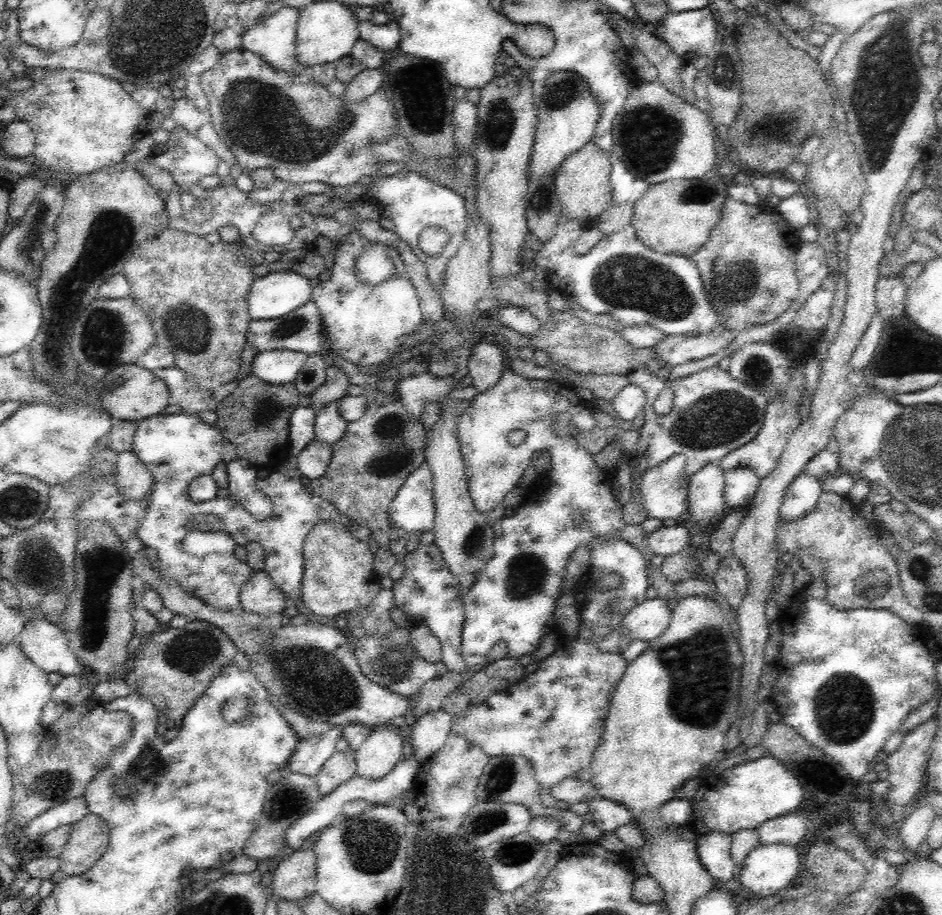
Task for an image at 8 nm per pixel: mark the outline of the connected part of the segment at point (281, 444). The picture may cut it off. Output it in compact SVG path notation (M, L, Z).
M244 372L238 386L217 404L215 426L225 441L236 446L237 458L247 460L256 470L273 472L290 457L289 420L294 409L300 406L300 395L294 381L272 386Z

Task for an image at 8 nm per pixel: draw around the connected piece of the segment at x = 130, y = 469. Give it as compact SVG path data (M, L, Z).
M133 450L119 452L114 469L118 489L129 500L140 502L153 488L154 477L152 478L150 469Z

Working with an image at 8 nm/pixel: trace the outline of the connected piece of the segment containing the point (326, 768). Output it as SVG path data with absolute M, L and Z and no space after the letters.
M334 751L316 774L320 794L332 792L337 786L353 778L356 772L355 755L348 751Z

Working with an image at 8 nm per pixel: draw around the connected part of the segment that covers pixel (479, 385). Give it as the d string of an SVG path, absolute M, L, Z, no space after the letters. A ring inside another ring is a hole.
M480 342L471 350L467 367L472 384L481 393L491 389L508 367L506 351L498 343Z

